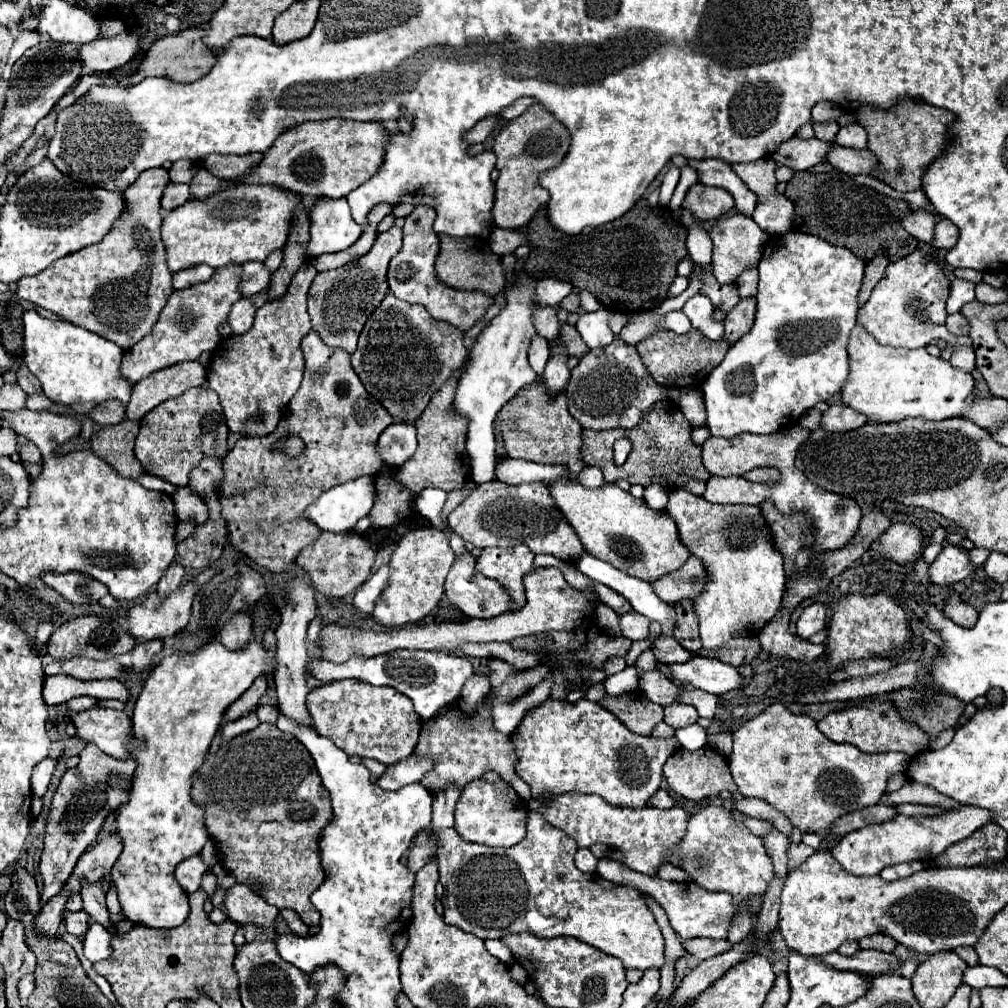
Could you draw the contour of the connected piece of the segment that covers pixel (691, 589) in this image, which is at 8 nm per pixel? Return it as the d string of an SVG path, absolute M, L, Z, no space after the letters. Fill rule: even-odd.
M689 556L689 560L677 572L671 572L655 580L651 586L663 602L677 604L683 598L695 600L703 592L705 582L707 582L705 564L697 556Z

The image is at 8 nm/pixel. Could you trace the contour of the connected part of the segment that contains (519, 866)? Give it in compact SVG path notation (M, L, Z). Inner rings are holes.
M449 786L433 794L433 822L431 830L439 836L439 880L443 884L443 918L447 924L453 924L465 932L475 934L481 940L503 938L507 934L529 932L539 938L555 936L573 936L589 946L599 948L605 954L611 954L623 962L625 968L657 968L665 964L665 944L661 930L645 904L643 896L627 886L613 884L596 874L585 874L575 868L575 840L567 838L559 828L553 828L543 820L541 814L529 814L527 818L527 836L523 842L513 848L491 848L483 844L471 844L461 840L453 830L453 808L461 796L459 786Z

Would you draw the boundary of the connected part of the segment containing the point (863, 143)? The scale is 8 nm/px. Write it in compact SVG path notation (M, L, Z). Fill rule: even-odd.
M857 122L845 124L839 128L835 142L839 146L845 146L845 148L867 148L867 132Z

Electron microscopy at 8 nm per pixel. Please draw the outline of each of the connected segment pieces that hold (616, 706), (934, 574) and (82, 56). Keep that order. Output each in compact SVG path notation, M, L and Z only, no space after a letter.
M641 690L619 698L605 696L599 704L613 712L631 732L641 736L651 736L653 726L663 720L663 706L653 704Z
M945 546L929 568L931 582L935 582L939 586L955 584L955 582L963 580L979 564L983 564L987 560L987 556L989 556L989 552L983 548L961 550L957 546Z
M123 32L117 38L97 38L79 46L79 62L83 72L111 72L121 68L137 54L135 34Z

